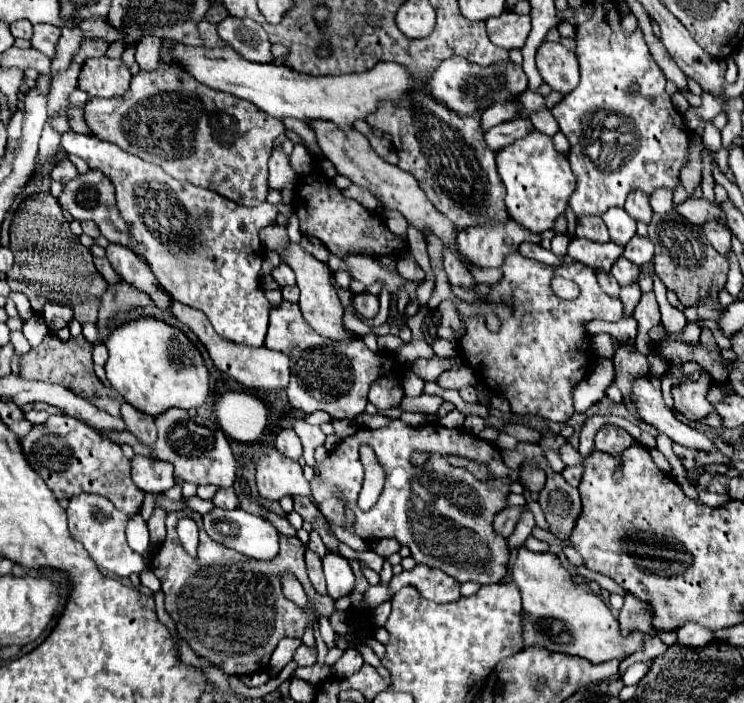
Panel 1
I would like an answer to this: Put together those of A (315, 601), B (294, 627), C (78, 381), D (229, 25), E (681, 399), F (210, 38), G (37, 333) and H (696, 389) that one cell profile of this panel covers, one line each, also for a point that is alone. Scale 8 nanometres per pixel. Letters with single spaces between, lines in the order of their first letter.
A B
C
D
E H
F
G

